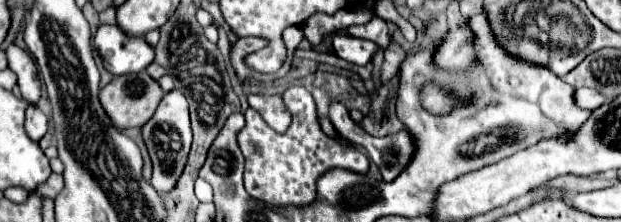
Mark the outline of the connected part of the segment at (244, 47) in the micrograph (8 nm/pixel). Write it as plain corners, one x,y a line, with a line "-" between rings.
245,37
240,38
236,43
231,45
231,65
233,66
236,74
237,73
259,73
250,67
247,67
245,63
243,63
243,59
245,59
245,55
247,53
251,53
251,51
259,51
266,47
268,41
261,37

